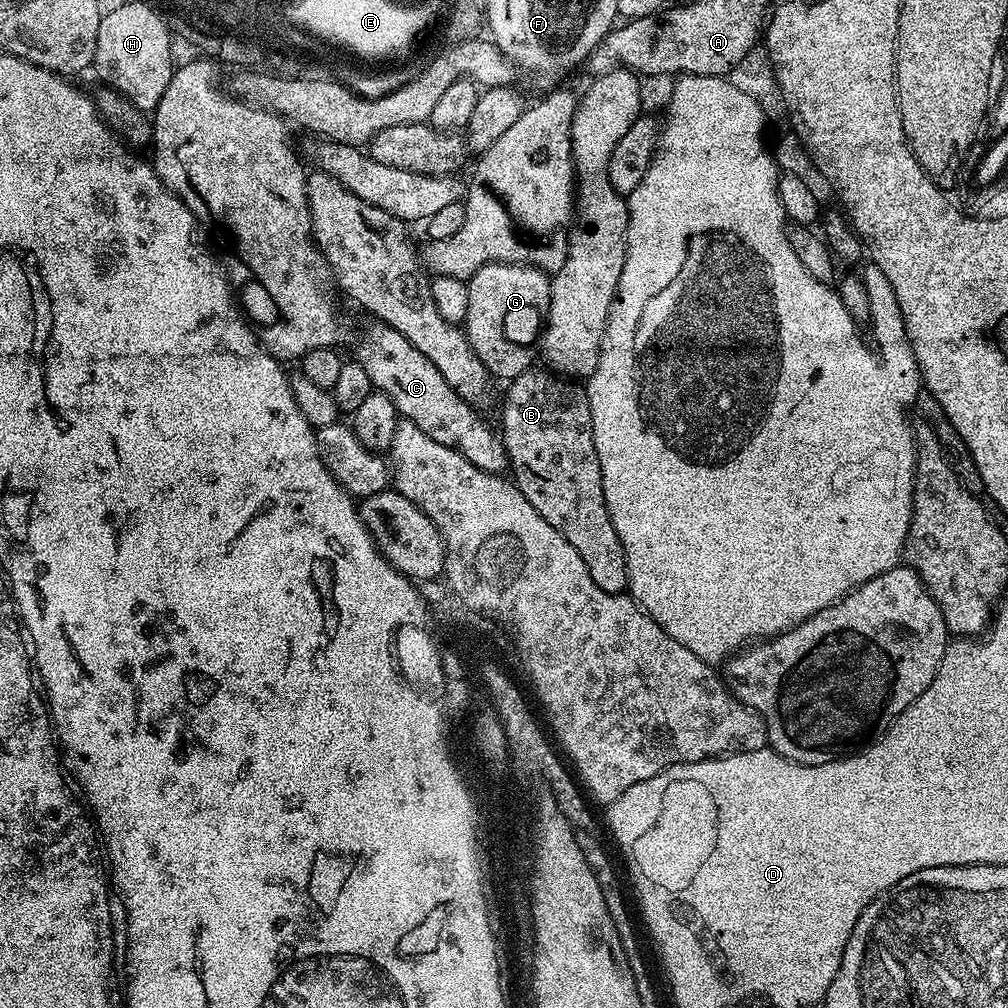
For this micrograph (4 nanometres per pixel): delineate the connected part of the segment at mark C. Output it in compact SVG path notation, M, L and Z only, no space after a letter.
M372 322L372 325L361 334L360 341L356 344L354 358L366 370L366 374L370 374L373 389L377 392L385 392L394 402L397 413L403 419L414 422L414 426L418 426L418 430L422 430L422 434L430 434L430 438L434 438L434 442L442 442L442 446L450 446L450 450L458 450L458 454L462 454L462 458L466 458L474 466L478 466L478 470L500 474L508 468L508 455L497 429L488 428L487 422L476 413L477 409L473 405L467 404L453 390L450 382L446 382L446 378L442 378L438 366L434 366L434 362L430 362L430 358L426 358L426 354L422 354L422 350L410 346L410 342L406 342L406 338L402 338L402 334L398 334L398 330L379 322Z

